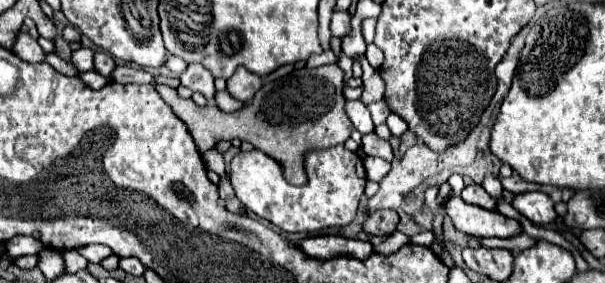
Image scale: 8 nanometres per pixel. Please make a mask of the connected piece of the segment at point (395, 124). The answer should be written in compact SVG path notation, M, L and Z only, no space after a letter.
M390 113L388 115L388 119L386 119L386 123L388 123L388 127L390 127L390 131L392 131L392 135L402 135L406 129L408 129L408 125L406 125L406 121L402 119L402 117L396 117L394 113Z

